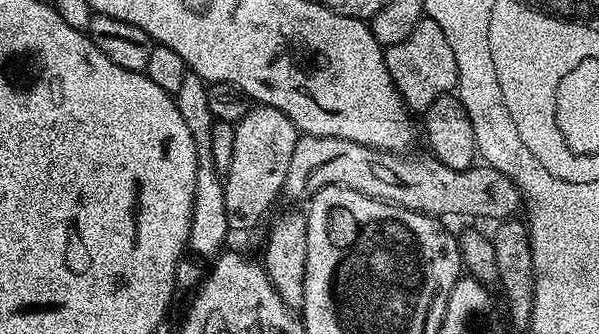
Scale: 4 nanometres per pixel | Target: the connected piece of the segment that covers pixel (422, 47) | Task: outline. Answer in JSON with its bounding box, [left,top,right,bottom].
[385,17,458,112]

